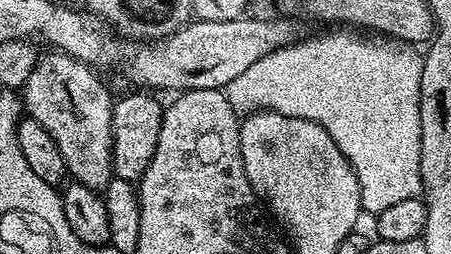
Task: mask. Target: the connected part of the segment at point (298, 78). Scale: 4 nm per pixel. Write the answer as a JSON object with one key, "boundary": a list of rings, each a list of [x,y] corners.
{"boundary":[[[340,29],[333,31],[336,31],[333,35],[320,35],[305,43],[289,43],[254,61],[242,77],[234,77],[234,81],[228,84],[226,94],[237,113],[273,111],[322,125],[322,129],[330,133],[334,145],[342,149],[358,177],[361,208],[375,217],[397,201],[415,199],[420,195],[420,86],[424,56],[411,43],[387,37],[359,39],[356,33]]]}

